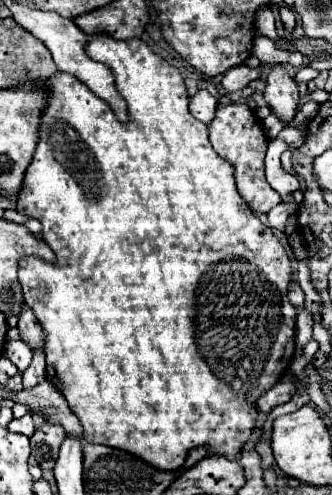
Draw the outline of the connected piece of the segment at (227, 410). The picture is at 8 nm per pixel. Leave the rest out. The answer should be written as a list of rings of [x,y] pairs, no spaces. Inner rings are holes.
[[[96,34],[86,46],[86,52],[94,56],[94,60],[110,66],[114,72],[116,88],[128,104],[130,122],[118,122],[110,106],[94,96],[88,86],[78,82],[78,78],[66,72],[56,72],[56,76],[48,80],[52,92],[42,114],[40,142],[18,194],[18,212],[42,222],[42,240],[54,250],[58,258],[56,266],[50,266],[50,262],[42,262],[40,258],[22,258],[18,270],[26,304],[40,318],[40,324],[46,332],[46,378],[64,394],[70,410],[80,418],[84,426],[84,438],[88,442],[124,450],[148,462],[150,466],[168,472],[180,470],[188,452],[198,446],[204,446],[208,456],[220,454],[224,458],[240,460],[242,448],[250,440],[250,434],[258,422],[258,398],[268,392],[280,378],[284,378],[294,358],[298,312],[288,300],[292,282],[290,258],[272,230],[254,216],[254,212],[238,194],[234,184],[234,166],[220,158],[210,146],[208,126],[188,112],[188,92],[180,72],[156,56],[142,40],[118,42],[108,34]]]

